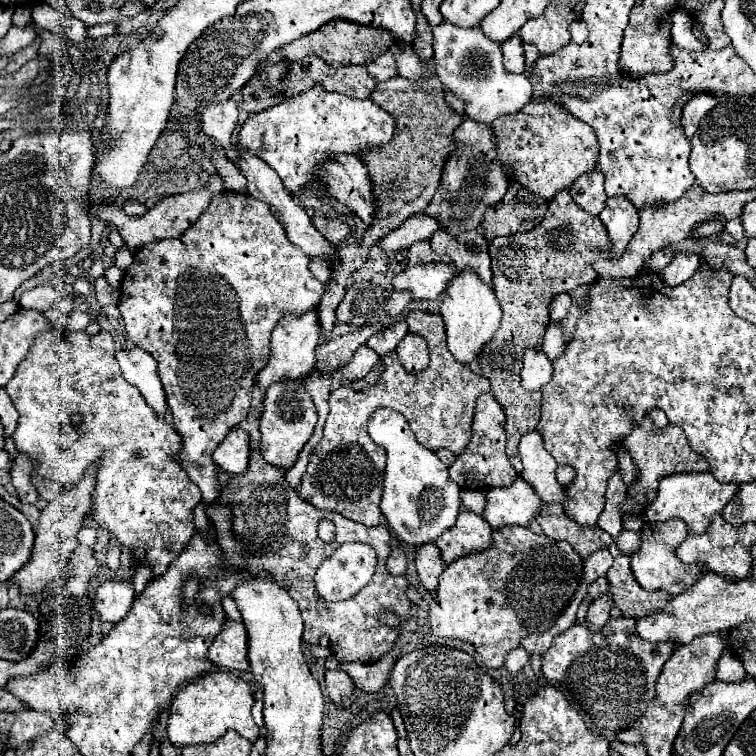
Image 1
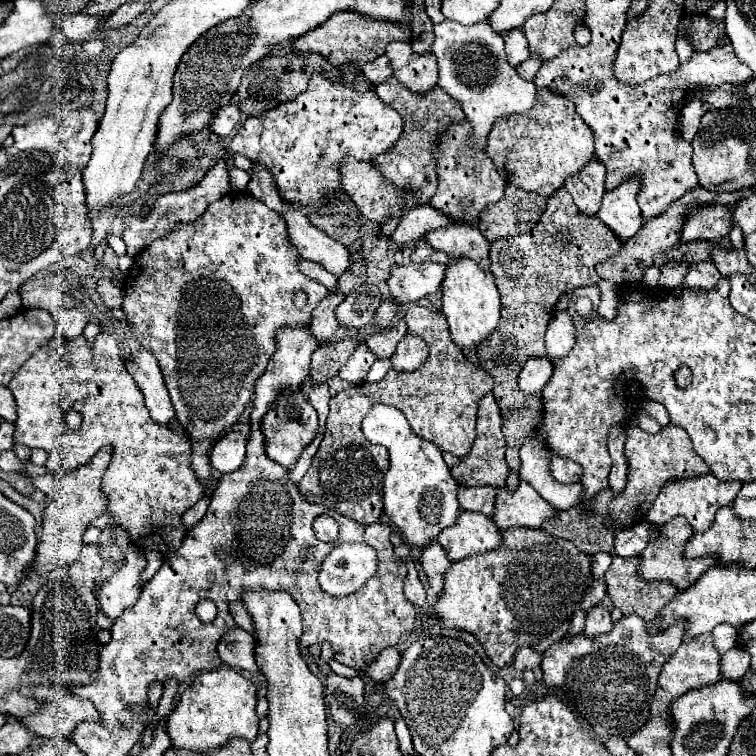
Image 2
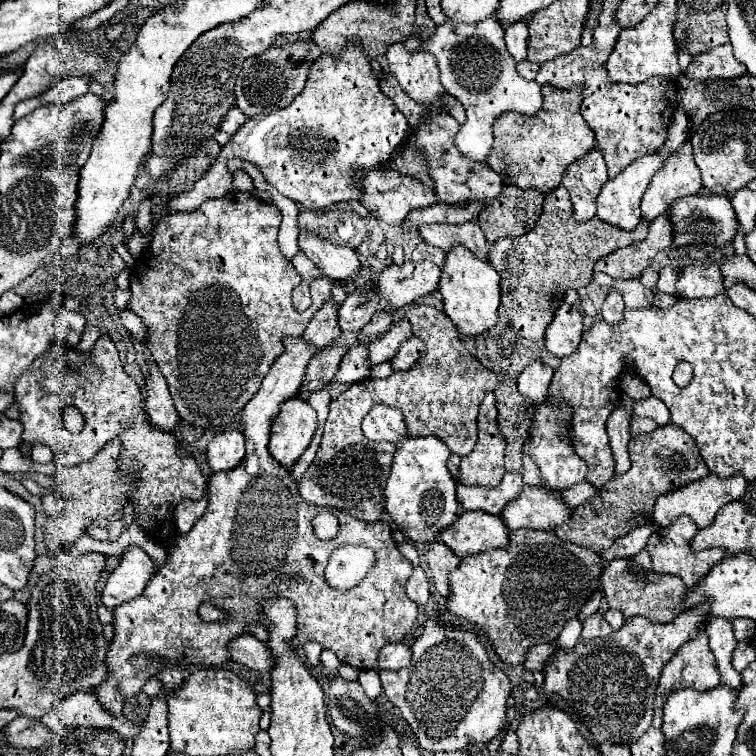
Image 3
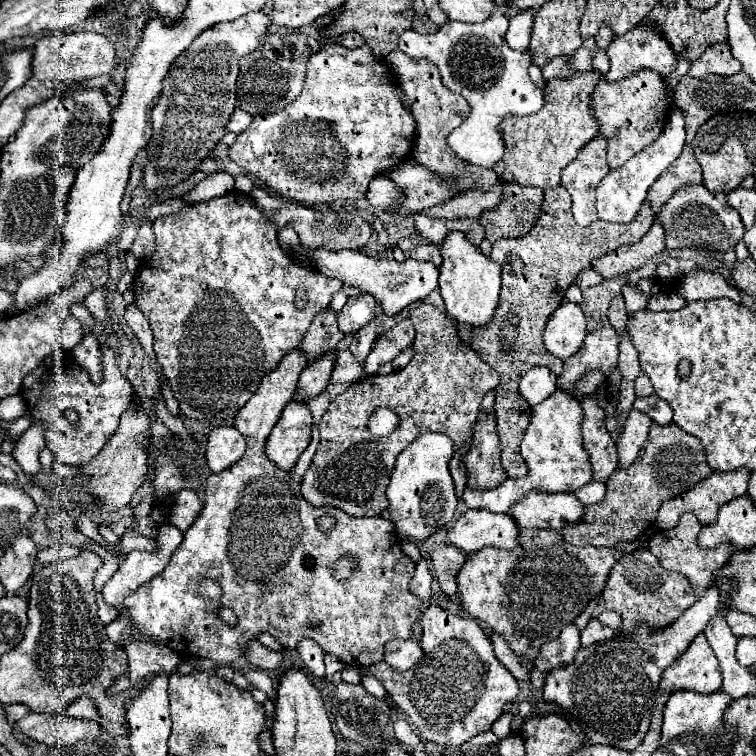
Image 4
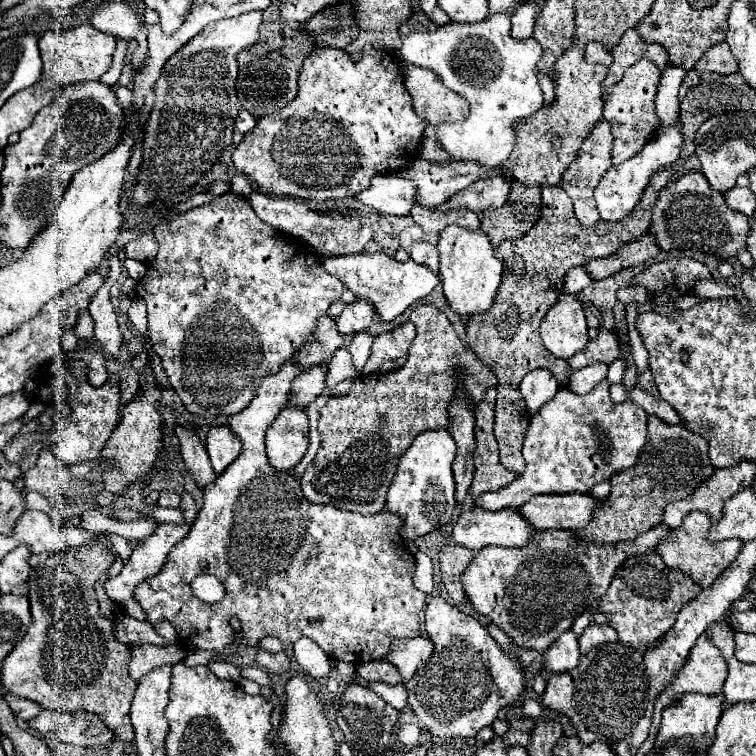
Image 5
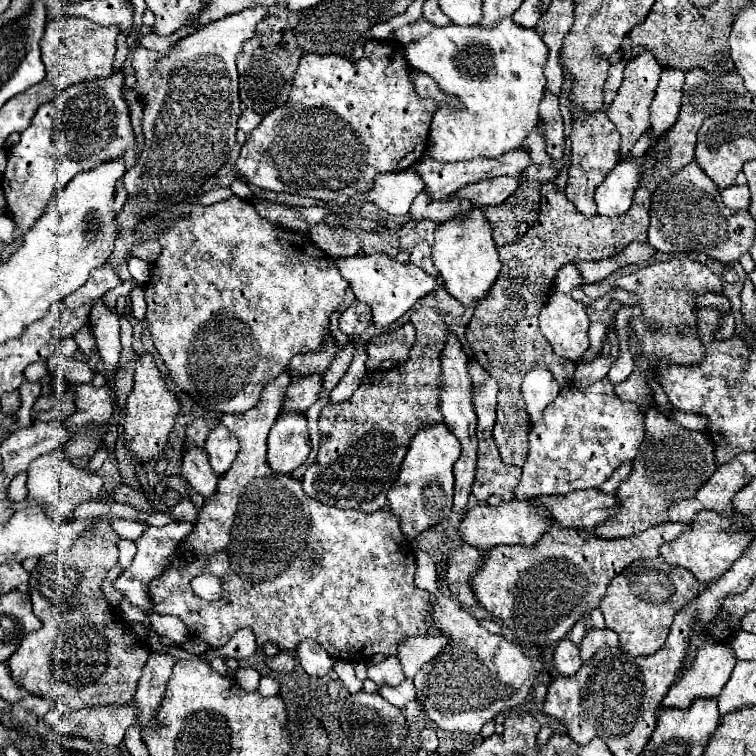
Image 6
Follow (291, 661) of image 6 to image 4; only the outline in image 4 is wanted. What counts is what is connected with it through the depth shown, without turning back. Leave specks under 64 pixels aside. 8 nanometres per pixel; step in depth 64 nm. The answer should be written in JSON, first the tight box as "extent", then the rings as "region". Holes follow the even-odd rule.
{"extent":[244,640,284,670],"region":[[[250,640],[246,644],[244,654],[254,668],[262,668],[262,670],[276,670],[282,666],[282,660],[284,660],[282,652],[274,652],[264,644],[260,644],[258,640]]]}

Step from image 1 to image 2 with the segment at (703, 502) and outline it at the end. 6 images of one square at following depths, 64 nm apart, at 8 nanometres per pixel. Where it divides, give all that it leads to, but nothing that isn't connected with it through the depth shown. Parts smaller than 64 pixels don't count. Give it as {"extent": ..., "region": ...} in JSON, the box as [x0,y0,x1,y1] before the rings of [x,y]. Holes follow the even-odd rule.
{"extent":[646,474,742,532],"region":[[[712,474],[676,480],[674,484],[666,484],[660,490],[658,500],[652,504],[646,520],[652,522],[652,524],[664,524],[674,516],[684,516],[688,520],[688,524],[694,528],[694,532],[704,532],[704,530],[708,530],[712,526],[716,510],[722,508],[722,506],[732,504],[732,500],[738,496],[740,488],[742,488],[740,482],[720,482]]]}

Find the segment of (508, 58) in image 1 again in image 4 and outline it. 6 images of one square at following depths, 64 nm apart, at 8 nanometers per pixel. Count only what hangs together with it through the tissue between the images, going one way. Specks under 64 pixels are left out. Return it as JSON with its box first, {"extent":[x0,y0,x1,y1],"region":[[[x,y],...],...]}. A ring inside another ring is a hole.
{"extent":[506,12,532,52],"region":[[[520,12],[518,16],[512,16],[506,42],[518,52],[526,52],[530,44],[530,32],[532,32],[532,12]]]}

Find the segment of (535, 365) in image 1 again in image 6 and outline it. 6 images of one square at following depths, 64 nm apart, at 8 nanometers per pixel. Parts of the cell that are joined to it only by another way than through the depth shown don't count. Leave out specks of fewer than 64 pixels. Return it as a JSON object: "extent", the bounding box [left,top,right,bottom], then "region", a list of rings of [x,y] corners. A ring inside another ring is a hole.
{"extent":[522,368,560,422],"region":[[[532,368],[522,382],[522,396],[526,402],[526,412],[532,422],[542,418],[544,408],[558,396],[560,386],[552,372],[546,368]]]}

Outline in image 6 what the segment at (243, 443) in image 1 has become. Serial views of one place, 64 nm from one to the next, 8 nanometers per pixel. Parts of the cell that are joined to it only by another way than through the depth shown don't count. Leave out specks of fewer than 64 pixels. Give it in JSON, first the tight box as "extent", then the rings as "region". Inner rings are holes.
{"extent":[204,424,238,476],"region":[[[222,424],[212,428],[208,438],[206,438],[206,444],[204,444],[206,452],[208,452],[208,458],[210,458],[210,466],[214,468],[214,472],[218,476],[222,476],[234,462],[236,454],[238,454],[238,440],[232,432],[228,432],[228,428],[224,428]]]}

